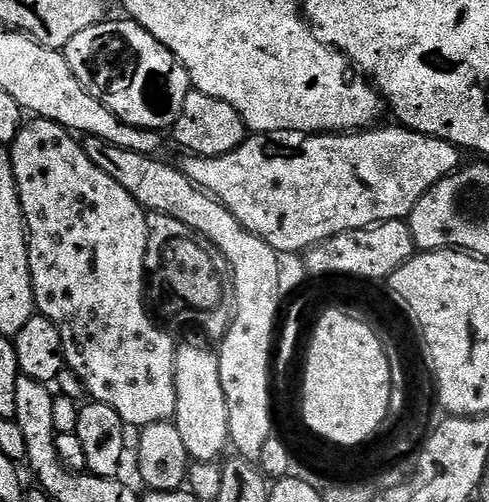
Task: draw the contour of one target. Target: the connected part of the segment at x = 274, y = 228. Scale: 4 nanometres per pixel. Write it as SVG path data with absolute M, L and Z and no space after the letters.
M375 126L370 130L346 134L308 134L305 132L261 132L248 135L243 144L229 154L192 156L181 164L183 175L197 188L202 188L222 202L225 210L249 230L257 234L280 254L306 253L323 240L342 232L370 228L387 220L407 220L413 206L437 182L458 172L461 167L460 149L454 144L413 132L409 128Z

